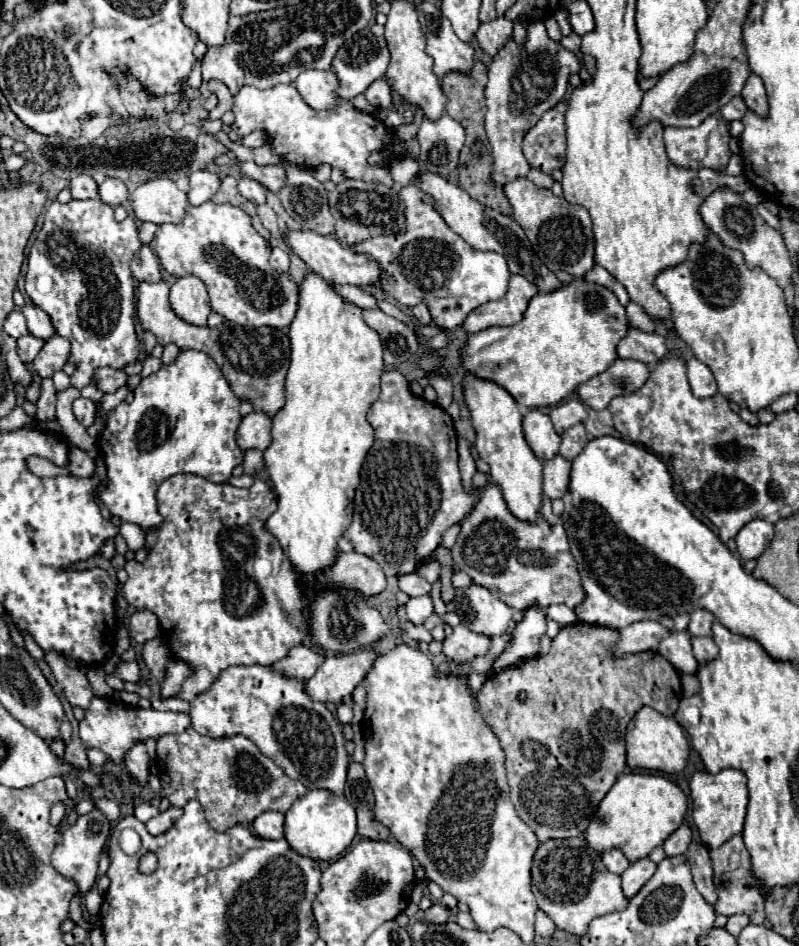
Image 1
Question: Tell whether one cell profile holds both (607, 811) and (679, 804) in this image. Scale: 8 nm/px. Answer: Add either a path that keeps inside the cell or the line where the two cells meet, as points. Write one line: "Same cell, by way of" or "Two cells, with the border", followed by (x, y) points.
Same cell, by way of (646, 818), (670, 812)

